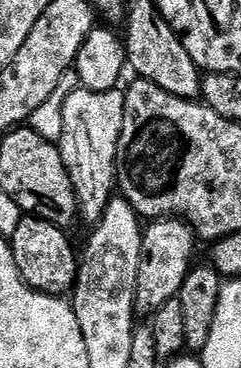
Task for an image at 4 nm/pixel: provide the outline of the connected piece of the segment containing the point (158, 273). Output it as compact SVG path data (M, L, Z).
M178 218L153 219L144 226L138 285L133 305L134 314L138 318L145 319L157 313L163 303L174 300L181 294L183 279L187 279L195 264L193 252L196 251L197 245L199 246L199 238L193 228Z

